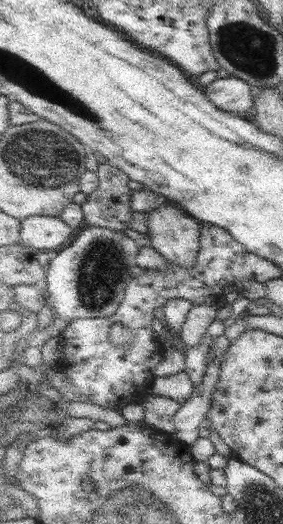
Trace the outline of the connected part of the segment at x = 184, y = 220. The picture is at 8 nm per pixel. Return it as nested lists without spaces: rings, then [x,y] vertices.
[[[171,202],[150,213],[148,237],[168,261],[193,267],[201,253],[203,223]]]

